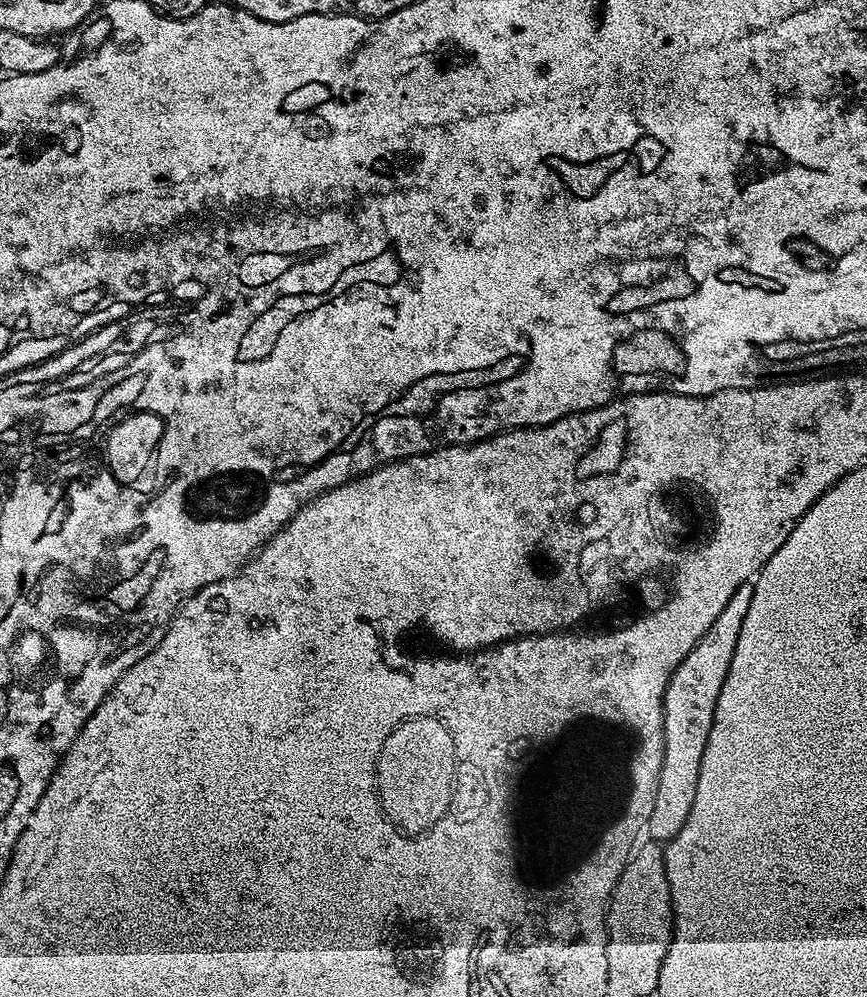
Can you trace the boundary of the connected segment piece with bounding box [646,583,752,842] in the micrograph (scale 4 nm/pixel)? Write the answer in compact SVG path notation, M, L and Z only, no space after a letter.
M751 583L734 590L734 598L721 608L710 630L706 630L704 637L682 657L670 678L664 695L664 761L658 778L658 798L654 798L654 810L646 814L647 835L653 841L674 839L678 830L686 826L686 818L690 818L694 790L698 790L698 770L702 766L706 738L710 738L710 726L714 722L714 706L718 706L718 694L722 694L722 682L726 682L726 670L730 670L730 658L734 658L734 646L738 646L738 634L750 611L751 597Z

